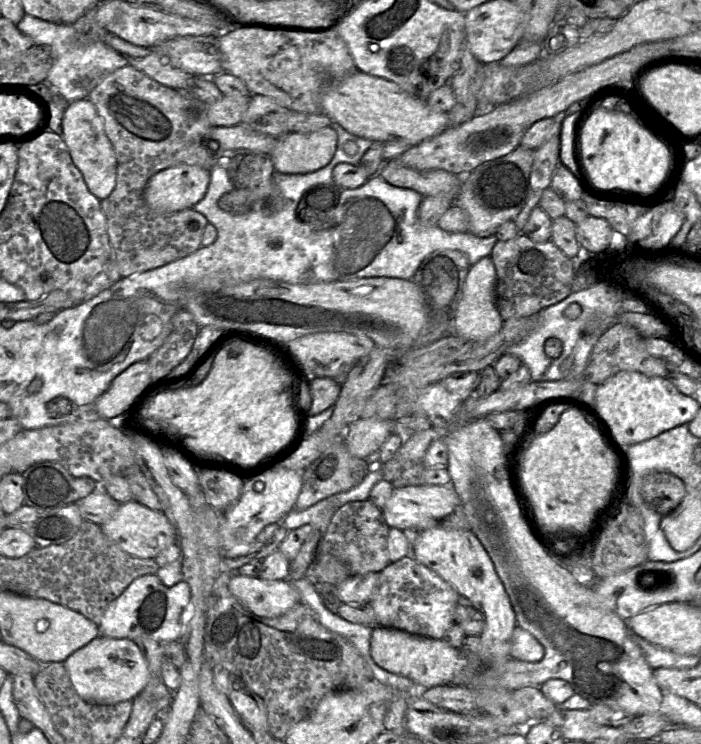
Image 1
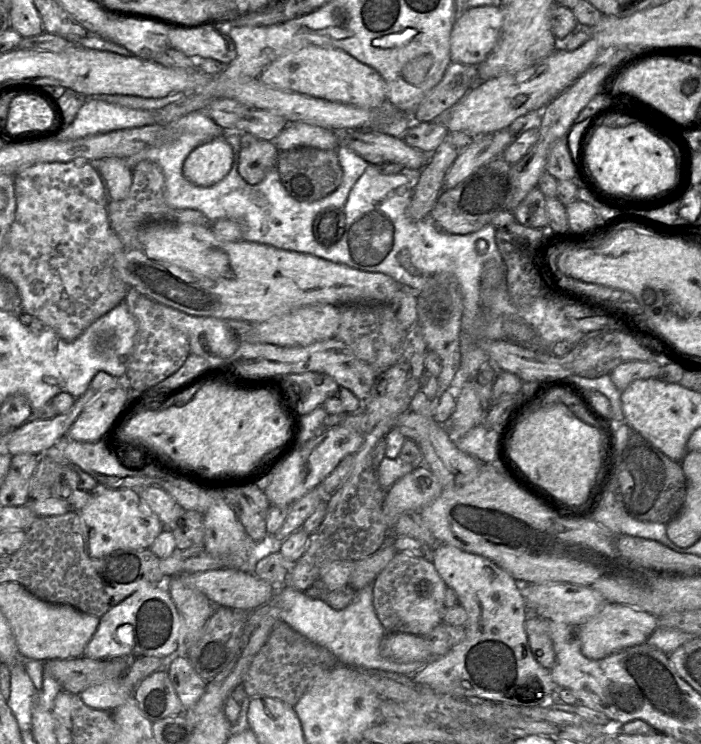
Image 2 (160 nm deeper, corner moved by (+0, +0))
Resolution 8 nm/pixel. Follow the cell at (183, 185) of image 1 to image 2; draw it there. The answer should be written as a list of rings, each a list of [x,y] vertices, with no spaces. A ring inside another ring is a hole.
[[[225,137],[211,139],[186,158],[183,174],[191,183],[210,187],[225,178],[234,162],[233,146]]]

